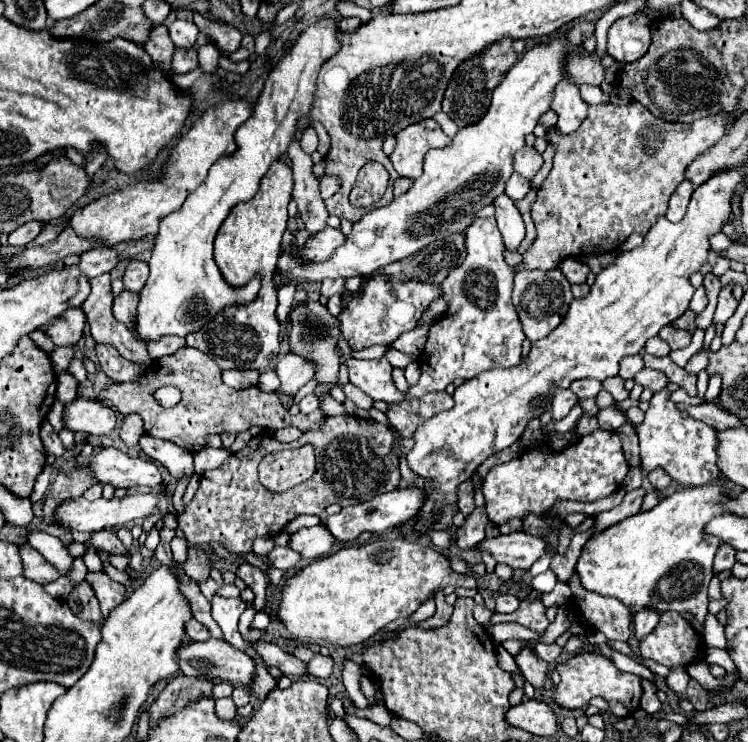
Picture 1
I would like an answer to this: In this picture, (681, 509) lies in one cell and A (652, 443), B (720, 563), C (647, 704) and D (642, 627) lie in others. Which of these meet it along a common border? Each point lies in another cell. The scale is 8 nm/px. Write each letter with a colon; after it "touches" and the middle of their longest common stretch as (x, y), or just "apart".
A: touches (706, 482)
B: touches (714, 558)
C: apart
D: touches (649, 608)

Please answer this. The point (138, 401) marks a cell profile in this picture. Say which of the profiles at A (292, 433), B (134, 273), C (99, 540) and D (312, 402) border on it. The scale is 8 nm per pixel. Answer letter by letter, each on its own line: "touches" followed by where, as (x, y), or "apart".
A: touches (289, 425)
B: apart
C: apart
D: touches (310, 413)

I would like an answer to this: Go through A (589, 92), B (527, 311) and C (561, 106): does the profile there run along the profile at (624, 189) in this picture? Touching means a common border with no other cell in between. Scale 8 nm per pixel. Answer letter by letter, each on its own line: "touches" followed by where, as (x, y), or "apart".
A: touches (598, 103)
B: touches (538, 268)
C: touches (578, 126)

